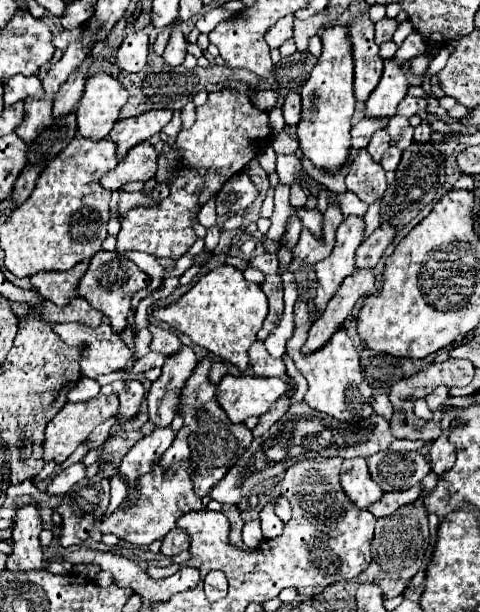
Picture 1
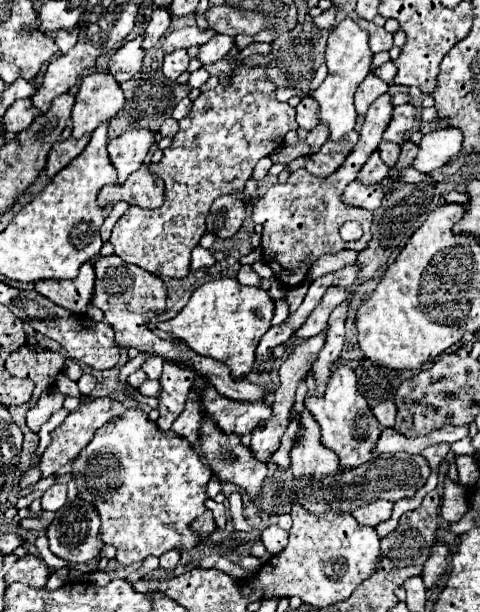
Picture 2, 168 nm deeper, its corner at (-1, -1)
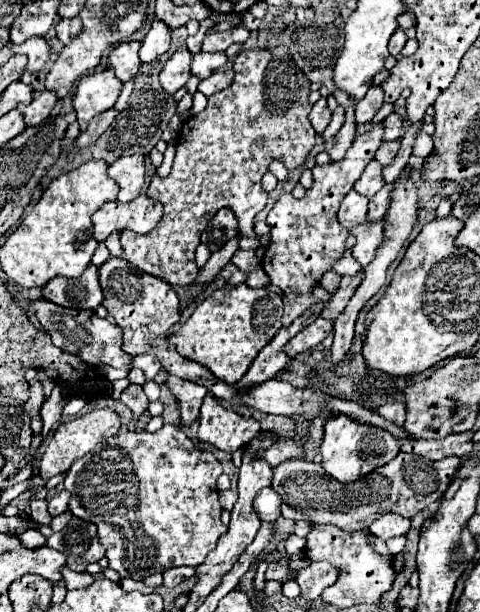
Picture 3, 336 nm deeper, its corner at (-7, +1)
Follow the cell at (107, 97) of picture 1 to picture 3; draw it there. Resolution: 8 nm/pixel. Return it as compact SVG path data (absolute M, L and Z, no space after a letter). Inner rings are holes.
M110 68L104 72L84 76L78 82L78 90L74 94L74 110L78 114L80 130L86 130L88 122L94 116L110 110L116 104L120 88L122 82L116 78L114 70Z

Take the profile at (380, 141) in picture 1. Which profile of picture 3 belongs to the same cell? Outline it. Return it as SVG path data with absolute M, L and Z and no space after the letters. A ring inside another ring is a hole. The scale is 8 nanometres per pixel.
M370 162L364 170L364 174L358 178L358 182L354 184L354 190L358 190L362 196L372 198L380 188L384 186L384 178L382 178L382 166L378 166L378 162Z

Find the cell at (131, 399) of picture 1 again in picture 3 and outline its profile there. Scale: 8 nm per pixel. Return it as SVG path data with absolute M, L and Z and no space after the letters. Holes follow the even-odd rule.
M160 428L158 432L146 432L146 430L124 430L122 434L106 440L106 444L96 446L88 456L78 458L72 468L66 472L64 478L64 486L66 490L72 494L70 498L70 512L78 518L84 518L88 522L94 522L98 526L98 536L100 536L100 544L106 548L106 558L108 558L108 566L112 570L116 570L120 574L120 578L134 578L134 580L144 580L148 574L154 572L164 572L170 566L200 566L204 562L204 558L214 550L218 538L226 532L226 526L220 522L220 512L222 506L218 502L218 488L216 488L216 480L222 474L222 466L220 462L214 458L212 452L208 450L198 450L196 444L180 430L180 428Z

